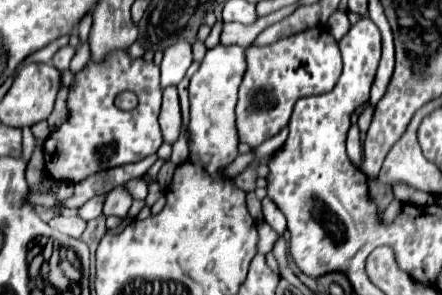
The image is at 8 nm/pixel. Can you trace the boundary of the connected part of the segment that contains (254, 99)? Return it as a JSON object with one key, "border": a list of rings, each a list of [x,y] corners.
{"border":[[[317,26],[289,38],[281,38],[271,46],[247,48],[247,74],[243,76],[237,102],[239,140],[257,148],[261,142],[279,134],[287,126],[293,106],[303,96],[315,96],[333,90],[341,76],[341,52],[337,40],[325,26]]]}

